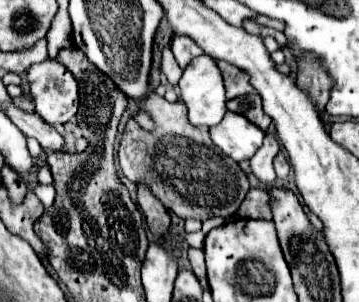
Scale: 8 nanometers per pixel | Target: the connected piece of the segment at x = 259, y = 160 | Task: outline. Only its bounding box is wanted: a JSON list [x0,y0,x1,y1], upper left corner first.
[250,132,280,186]

